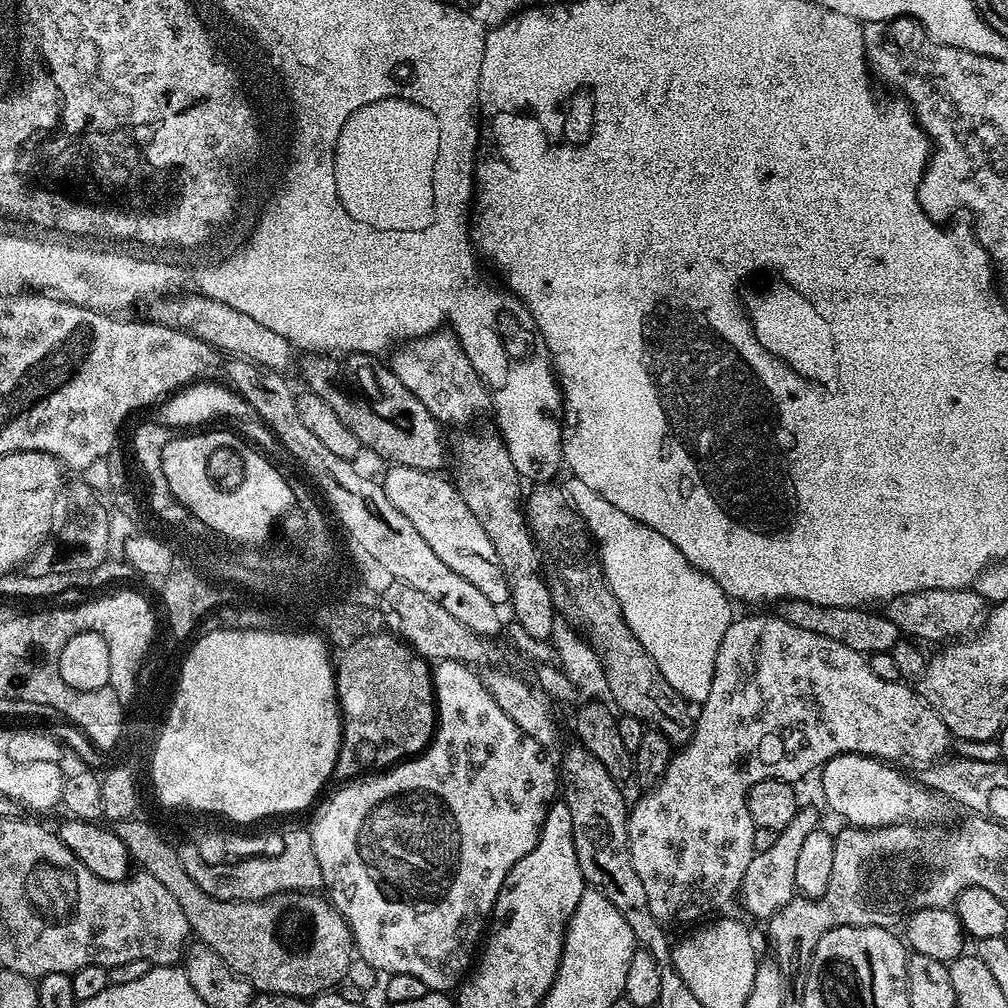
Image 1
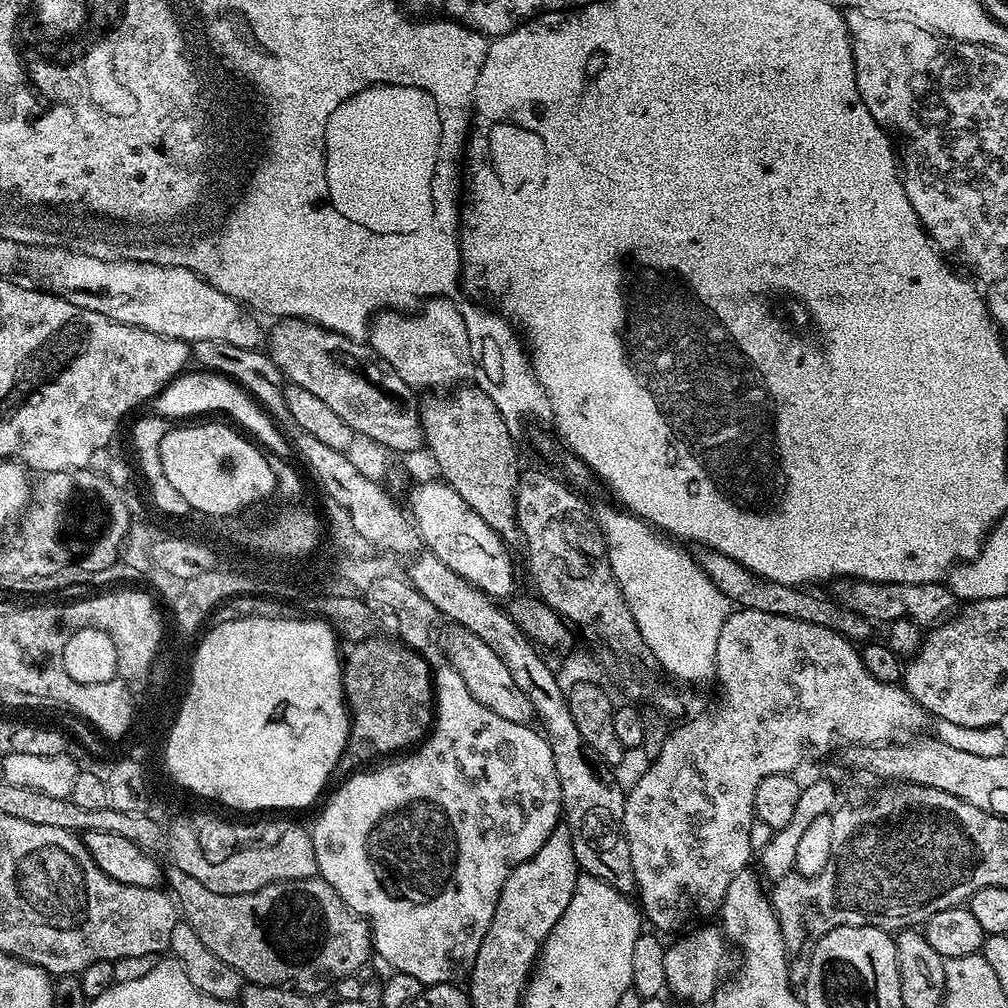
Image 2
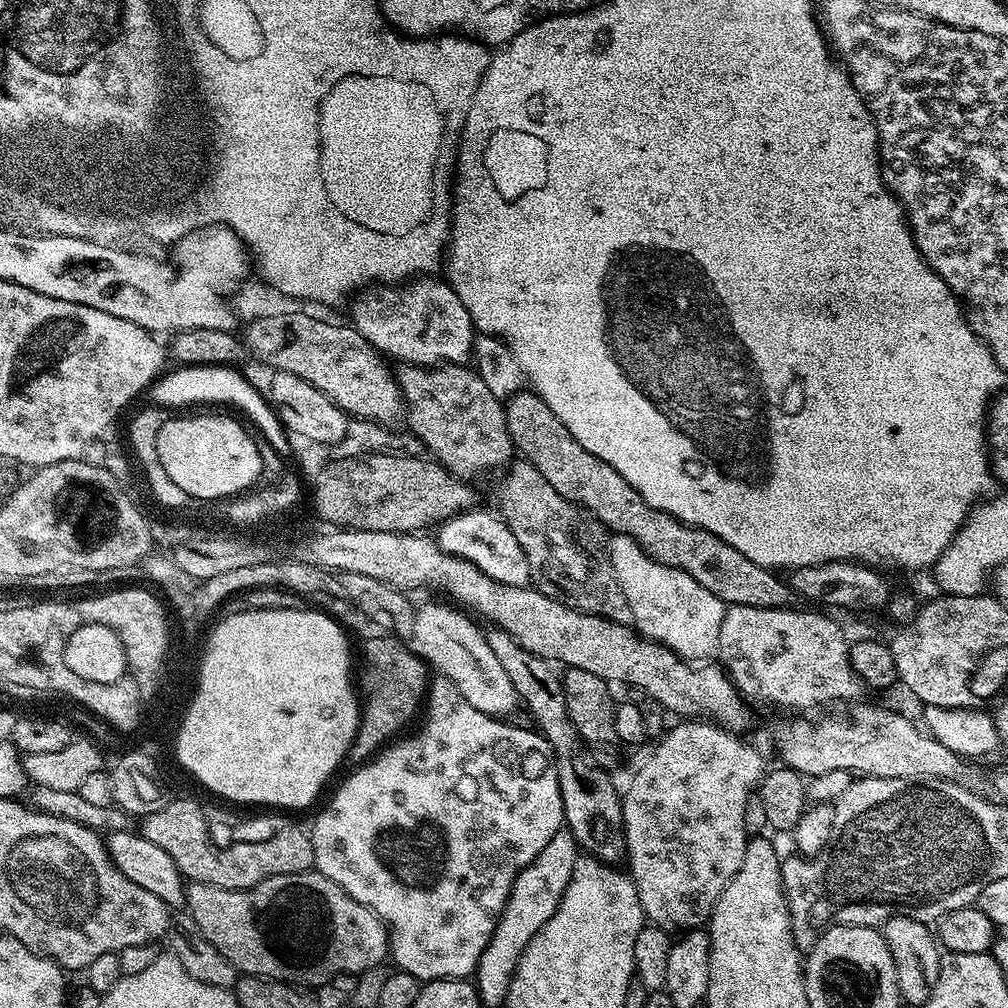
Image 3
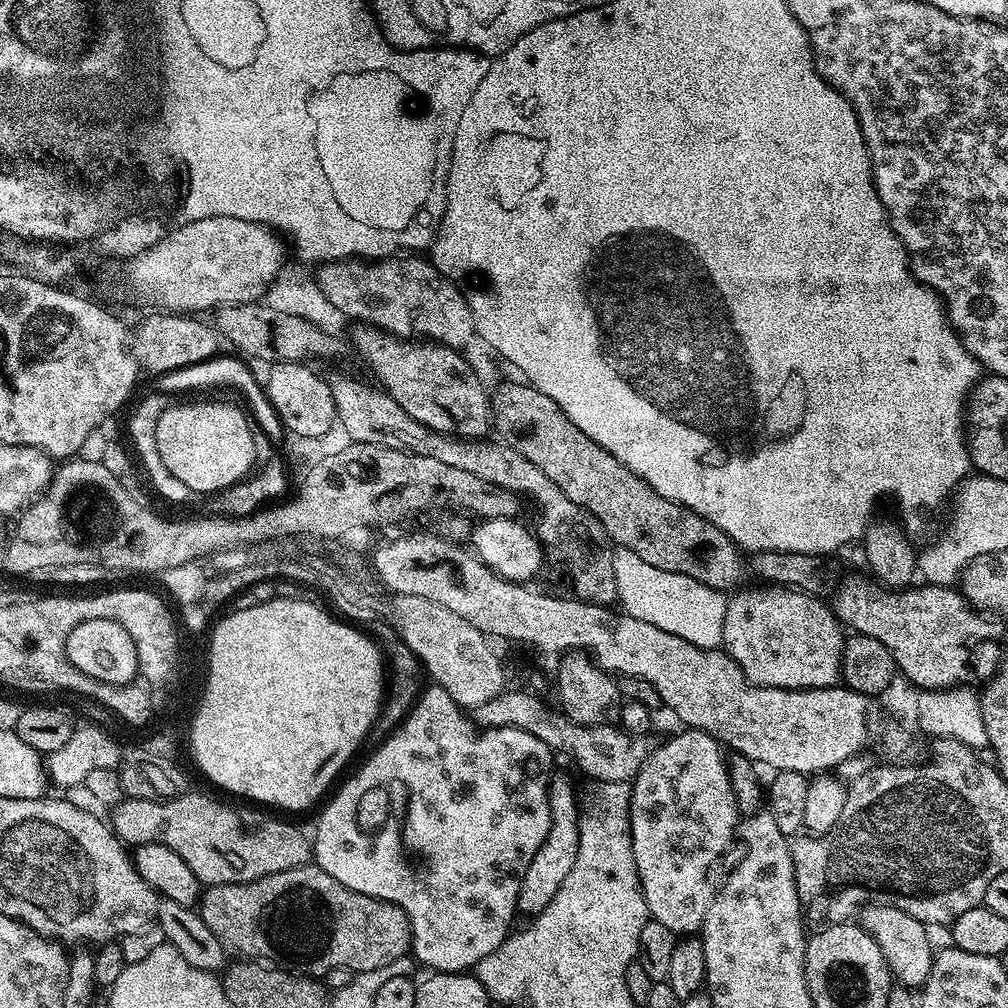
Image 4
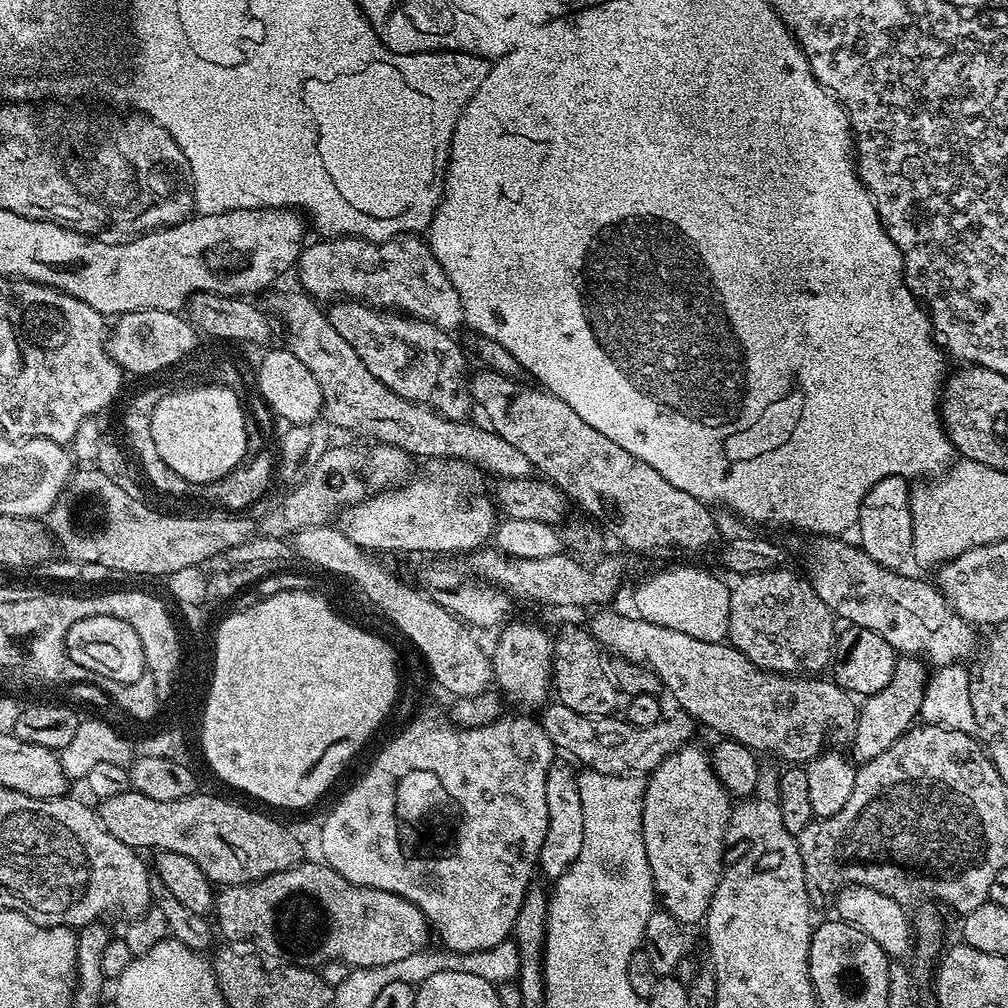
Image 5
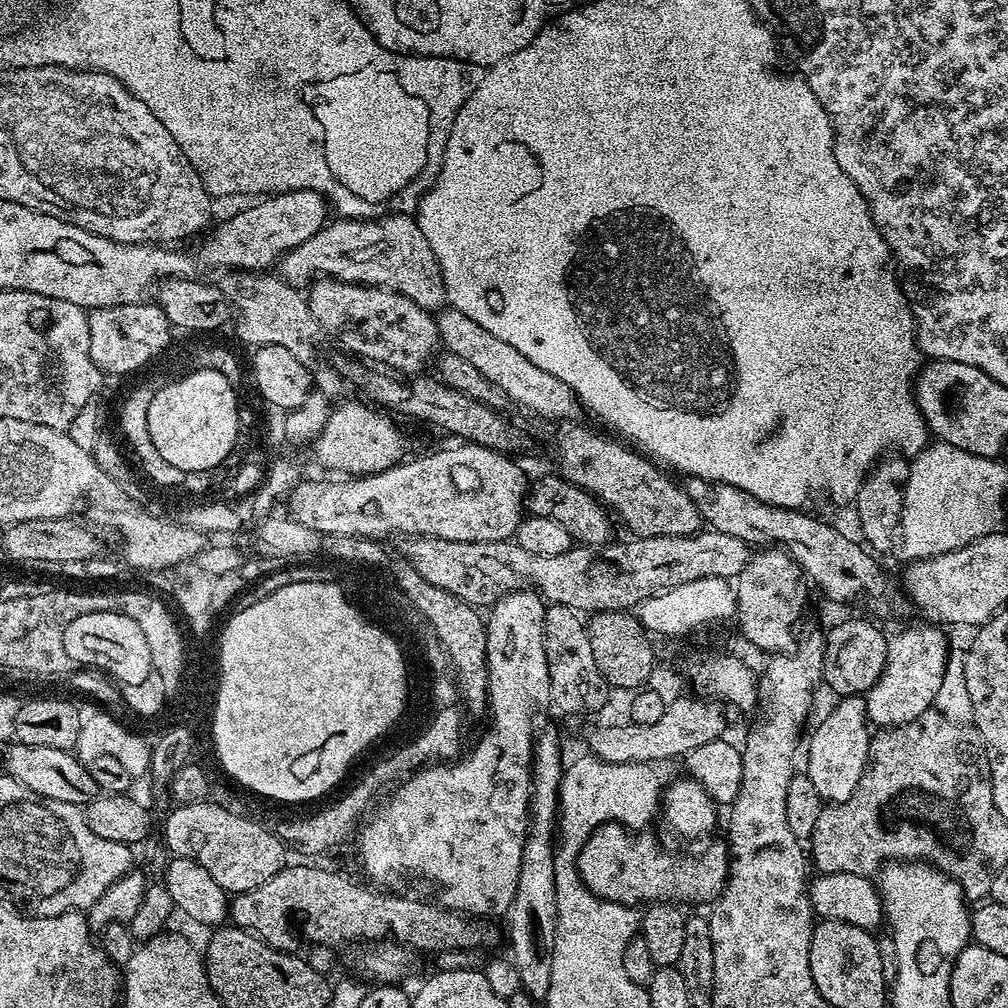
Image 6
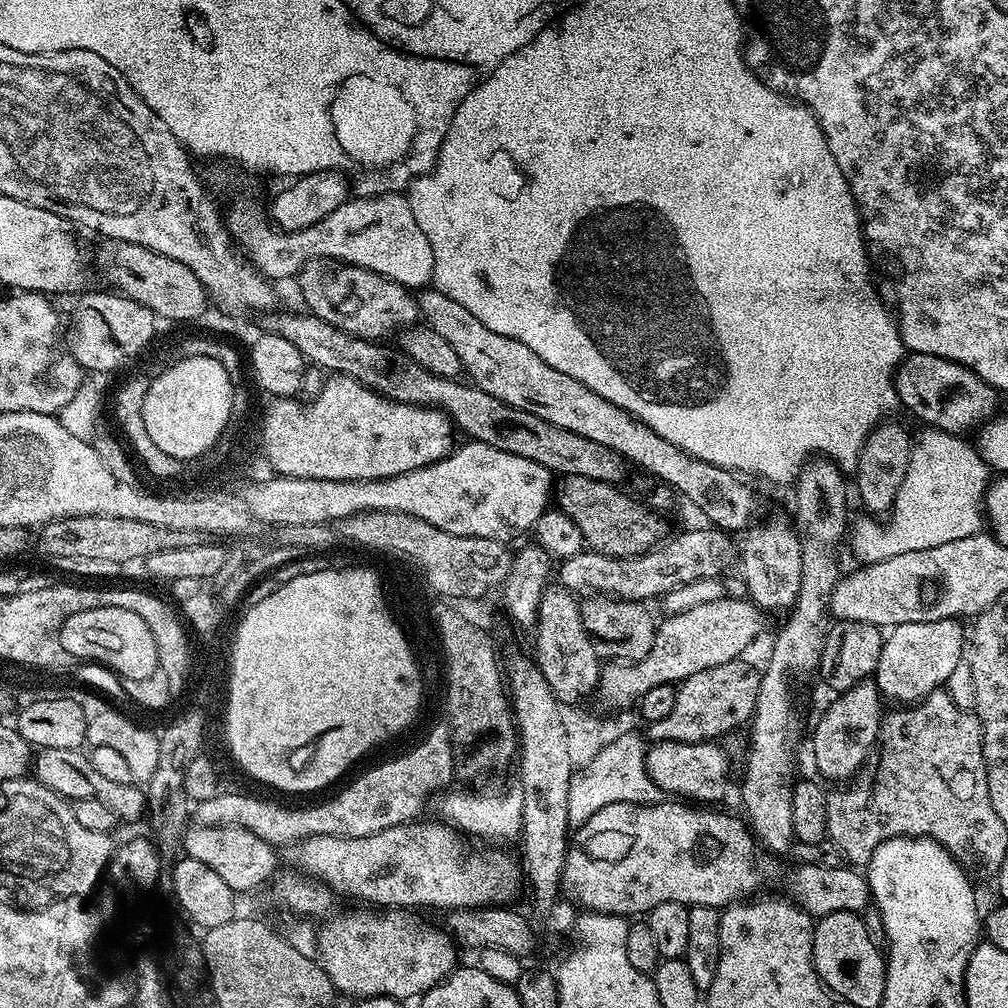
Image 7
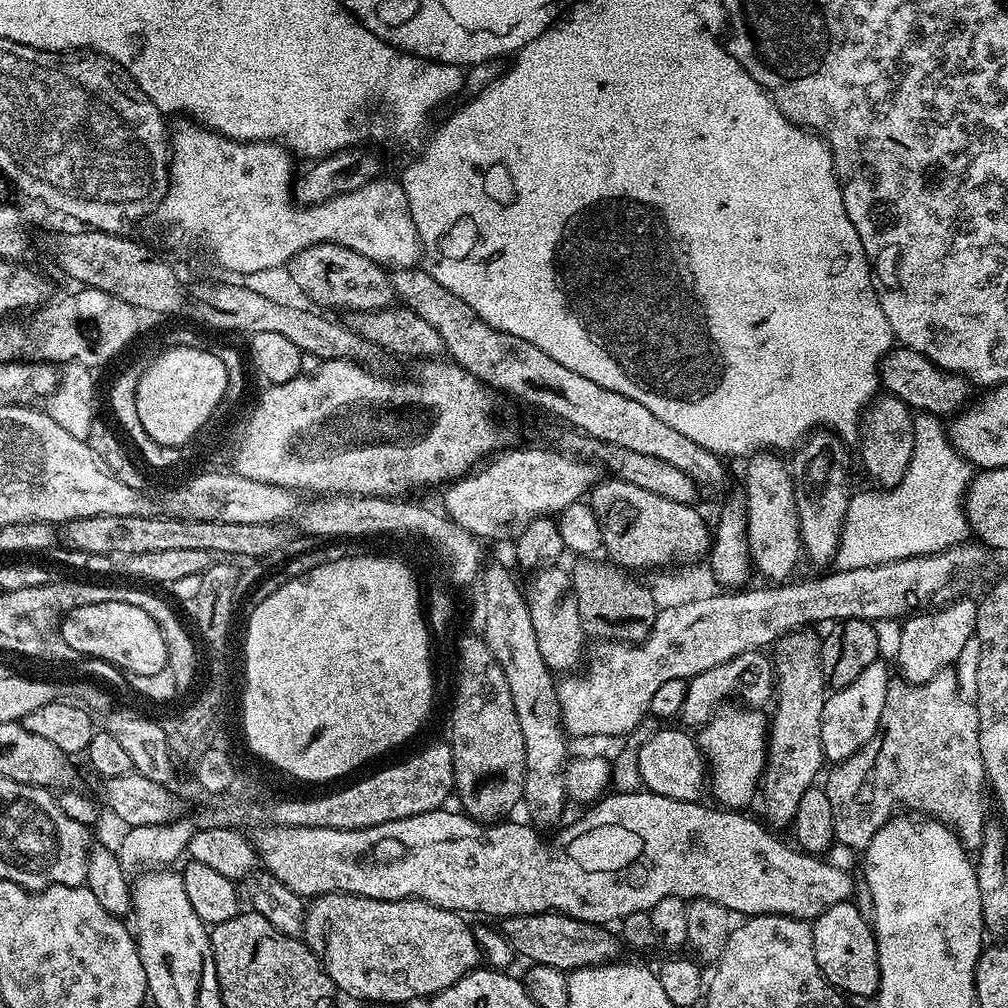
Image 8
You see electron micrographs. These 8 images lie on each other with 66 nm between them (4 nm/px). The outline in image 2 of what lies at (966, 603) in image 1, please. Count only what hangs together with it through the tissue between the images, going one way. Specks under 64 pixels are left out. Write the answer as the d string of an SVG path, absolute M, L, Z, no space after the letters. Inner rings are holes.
M837 578L831 581L835 599L846 610L854 610L862 618L887 626L896 619L909 619L920 629L931 630L949 615L948 611L958 604L947 583L935 584L875 584L873 580Z

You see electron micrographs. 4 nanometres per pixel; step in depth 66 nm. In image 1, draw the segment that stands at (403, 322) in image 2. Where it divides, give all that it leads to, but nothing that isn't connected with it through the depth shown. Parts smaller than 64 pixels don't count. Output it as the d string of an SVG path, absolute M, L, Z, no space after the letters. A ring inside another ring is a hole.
M437 330L429 336L403 341L391 356L390 367L398 382L402 382L441 425L468 424L479 412L489 411L488 389L452 331Z

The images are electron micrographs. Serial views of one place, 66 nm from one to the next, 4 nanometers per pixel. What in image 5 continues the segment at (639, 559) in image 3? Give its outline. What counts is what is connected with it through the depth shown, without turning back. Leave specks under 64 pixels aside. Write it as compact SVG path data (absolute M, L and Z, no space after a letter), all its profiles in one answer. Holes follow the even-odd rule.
M674 568L670 572L656 572L644 580L632 596L635 615L646 622L682 630L690 638L706 642L721 642L728 634L731 587L716 576L700 568Z

